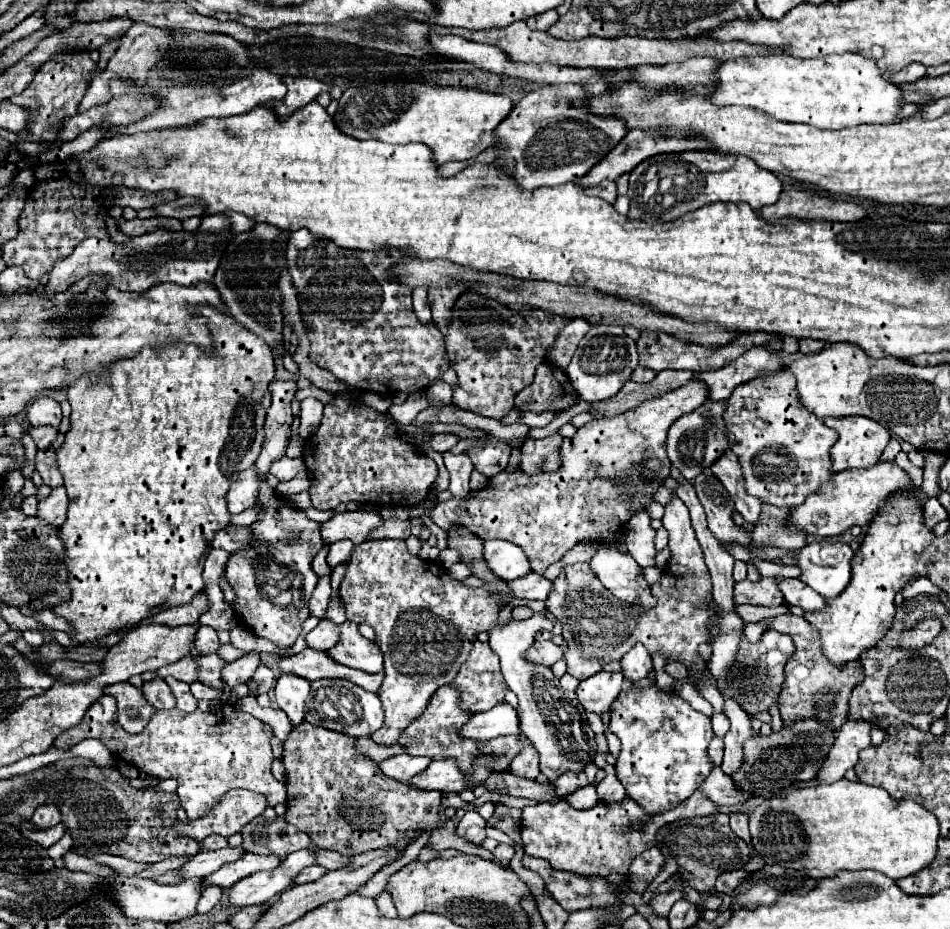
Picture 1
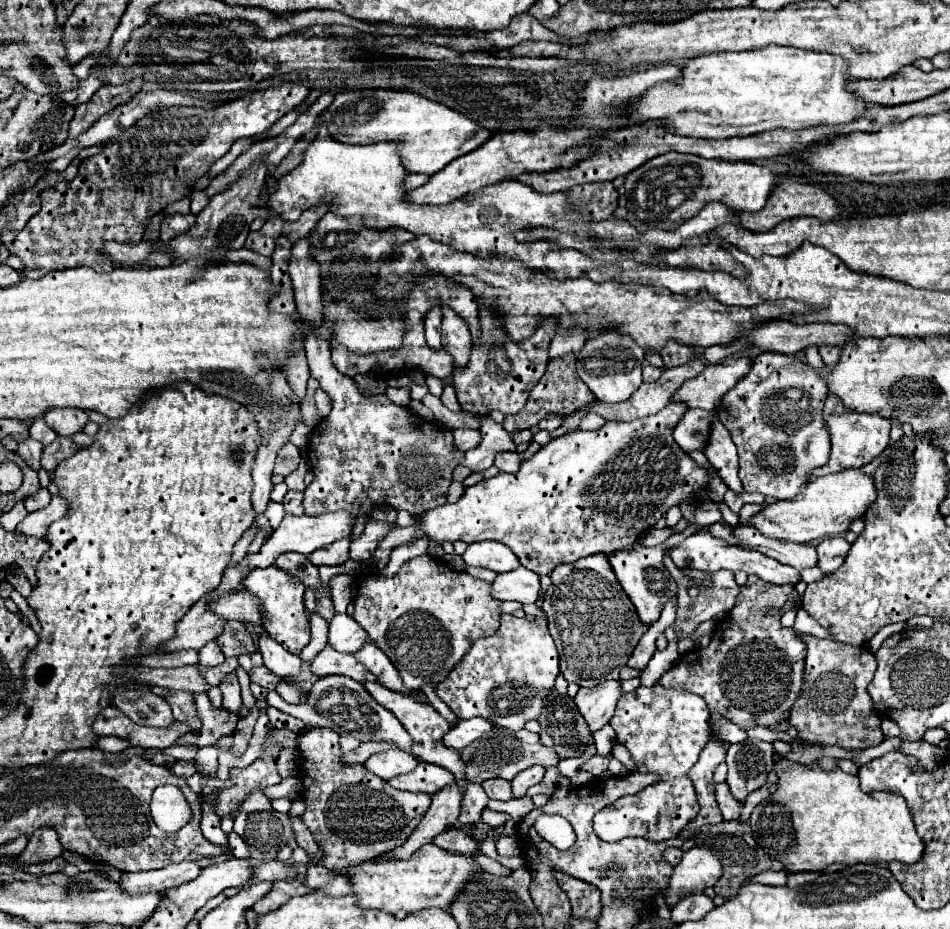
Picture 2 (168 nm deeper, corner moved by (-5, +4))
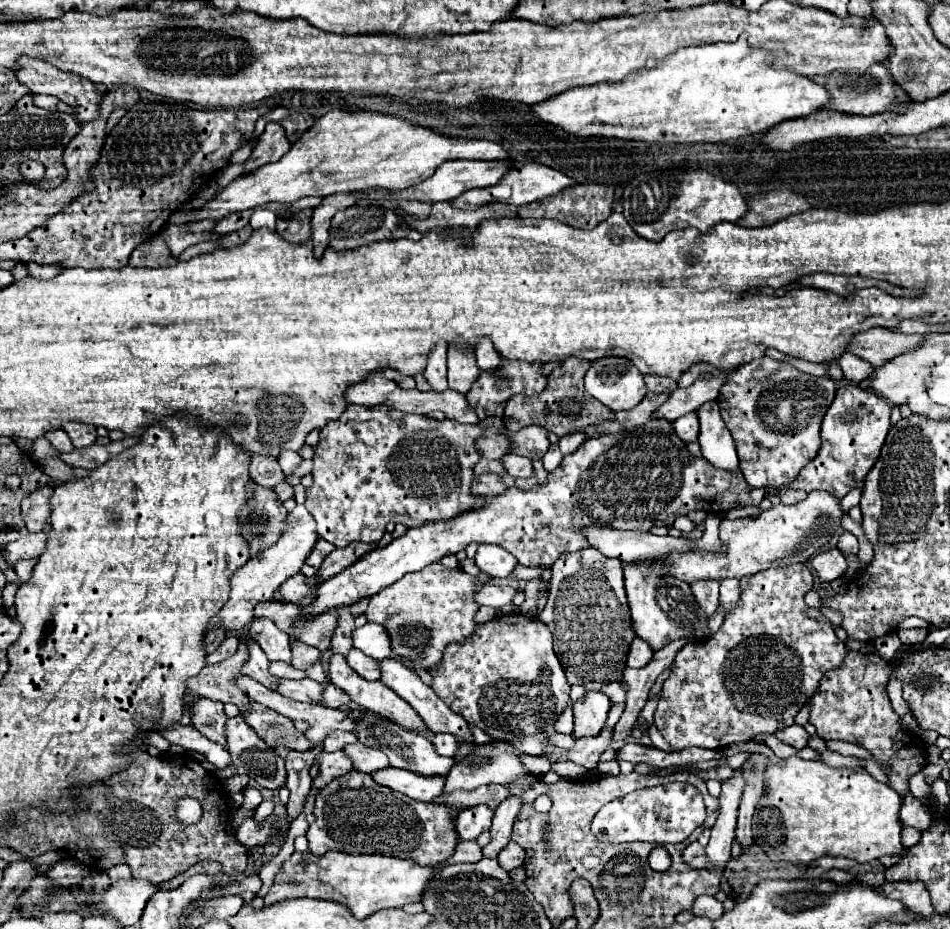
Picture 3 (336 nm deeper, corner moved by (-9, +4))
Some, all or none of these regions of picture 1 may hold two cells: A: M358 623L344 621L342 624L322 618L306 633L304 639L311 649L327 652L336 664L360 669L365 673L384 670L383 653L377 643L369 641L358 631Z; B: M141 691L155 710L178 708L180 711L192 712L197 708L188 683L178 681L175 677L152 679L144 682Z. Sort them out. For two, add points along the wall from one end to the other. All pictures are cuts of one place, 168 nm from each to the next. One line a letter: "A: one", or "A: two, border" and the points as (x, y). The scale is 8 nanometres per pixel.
A: two, border (337, 624), (338, 638), (327, 652)
B: two, border (164, 679), (174, 697), (175, 707)

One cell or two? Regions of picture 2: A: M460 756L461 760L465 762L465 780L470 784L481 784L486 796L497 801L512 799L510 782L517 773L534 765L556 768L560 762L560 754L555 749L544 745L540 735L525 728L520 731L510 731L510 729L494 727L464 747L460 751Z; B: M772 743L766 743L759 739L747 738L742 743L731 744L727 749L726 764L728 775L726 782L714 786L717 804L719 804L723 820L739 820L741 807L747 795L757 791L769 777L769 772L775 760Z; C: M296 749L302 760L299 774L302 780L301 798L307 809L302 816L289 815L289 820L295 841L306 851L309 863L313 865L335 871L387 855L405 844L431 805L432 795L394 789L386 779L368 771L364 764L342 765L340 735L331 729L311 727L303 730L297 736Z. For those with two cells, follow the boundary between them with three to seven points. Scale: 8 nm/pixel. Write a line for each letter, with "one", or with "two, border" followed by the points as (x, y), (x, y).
A: two, border (509, 782), (506, 779), (495, 777), (485, 780), (481, 784)
B: two, border (727, 782), (731, 795), (741, 806)
C: two, border (302, 816), (301, 819), (304, 825), (311, 833), (321, 852), (319, 858), (308, 857)

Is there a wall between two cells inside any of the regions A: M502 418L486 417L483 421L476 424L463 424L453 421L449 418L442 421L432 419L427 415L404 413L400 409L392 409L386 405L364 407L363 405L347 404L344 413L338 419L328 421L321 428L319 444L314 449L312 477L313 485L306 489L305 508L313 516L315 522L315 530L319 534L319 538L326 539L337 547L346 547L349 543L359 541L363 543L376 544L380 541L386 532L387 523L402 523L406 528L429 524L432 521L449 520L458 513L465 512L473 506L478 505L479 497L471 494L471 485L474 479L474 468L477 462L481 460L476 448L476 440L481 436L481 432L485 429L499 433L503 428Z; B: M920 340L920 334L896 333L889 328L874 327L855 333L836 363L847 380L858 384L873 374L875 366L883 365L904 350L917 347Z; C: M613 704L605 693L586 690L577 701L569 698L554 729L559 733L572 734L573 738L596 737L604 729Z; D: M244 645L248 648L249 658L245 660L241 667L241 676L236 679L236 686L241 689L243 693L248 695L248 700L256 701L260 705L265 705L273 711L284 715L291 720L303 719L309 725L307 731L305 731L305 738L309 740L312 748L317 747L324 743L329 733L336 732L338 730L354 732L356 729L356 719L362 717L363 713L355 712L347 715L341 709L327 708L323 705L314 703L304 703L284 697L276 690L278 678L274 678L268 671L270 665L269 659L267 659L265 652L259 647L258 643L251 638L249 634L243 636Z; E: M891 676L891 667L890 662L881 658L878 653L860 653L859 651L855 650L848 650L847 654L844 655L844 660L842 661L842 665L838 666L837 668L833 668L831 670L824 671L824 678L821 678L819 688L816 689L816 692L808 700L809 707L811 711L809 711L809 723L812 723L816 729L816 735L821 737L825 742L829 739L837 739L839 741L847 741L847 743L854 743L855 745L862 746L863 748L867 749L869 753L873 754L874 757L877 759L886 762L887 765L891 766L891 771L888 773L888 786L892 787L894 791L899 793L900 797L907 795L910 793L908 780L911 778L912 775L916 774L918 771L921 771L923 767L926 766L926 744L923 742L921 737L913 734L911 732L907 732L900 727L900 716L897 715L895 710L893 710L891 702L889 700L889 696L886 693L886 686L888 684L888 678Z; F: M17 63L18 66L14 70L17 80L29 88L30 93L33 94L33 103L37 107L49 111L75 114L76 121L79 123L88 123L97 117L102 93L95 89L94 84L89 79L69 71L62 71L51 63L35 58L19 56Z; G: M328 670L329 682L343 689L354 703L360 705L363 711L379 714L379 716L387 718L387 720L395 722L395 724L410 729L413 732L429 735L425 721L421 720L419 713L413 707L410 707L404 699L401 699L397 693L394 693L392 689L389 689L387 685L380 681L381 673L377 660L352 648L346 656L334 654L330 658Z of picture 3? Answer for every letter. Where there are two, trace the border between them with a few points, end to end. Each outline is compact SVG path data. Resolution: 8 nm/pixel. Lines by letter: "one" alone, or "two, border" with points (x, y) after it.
A: one
B: two, border (846, 352), (852, 352), (866, 360), (873, 367)
C: two, border (574, 701), (571, 704), (573, 715), (572, 733)
D: two, border (242, 675), (251, 676), (264, 687), (275, 690)
E: one
F: two, border (33, 94), (52, 94), (67, 103), (74, 113)
G: two, border (345, 656), (344, 660), (346, 663), (359, 675), (367, 680), (379, 680)

